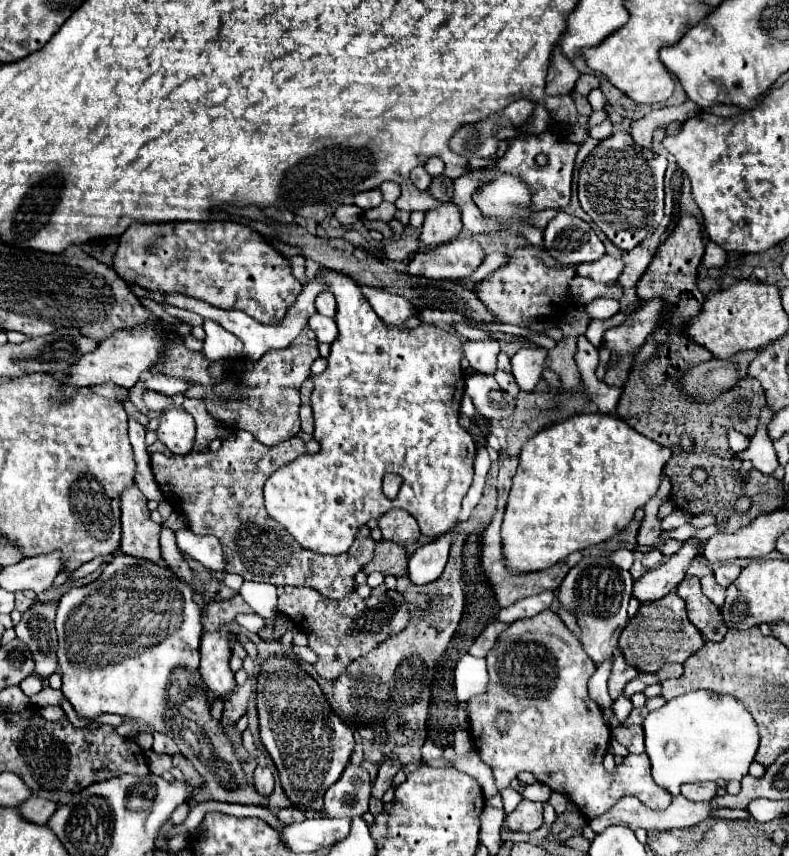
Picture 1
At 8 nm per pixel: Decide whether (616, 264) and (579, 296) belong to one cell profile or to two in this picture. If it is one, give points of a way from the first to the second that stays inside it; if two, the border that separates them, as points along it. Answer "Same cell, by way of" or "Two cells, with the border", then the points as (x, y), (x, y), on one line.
Two cells, with the border (577, 274), (584, 277), (590, 277), (590, 279), (593, 279), (594, 281), (605, 284), (618, 280)

